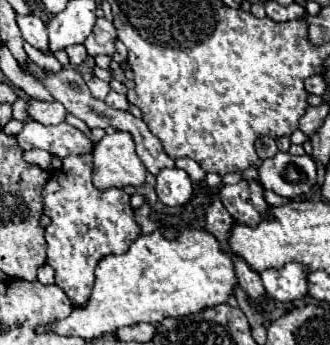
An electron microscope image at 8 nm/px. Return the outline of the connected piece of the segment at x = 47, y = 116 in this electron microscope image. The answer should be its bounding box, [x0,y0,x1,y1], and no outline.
[26,98,66,124]

